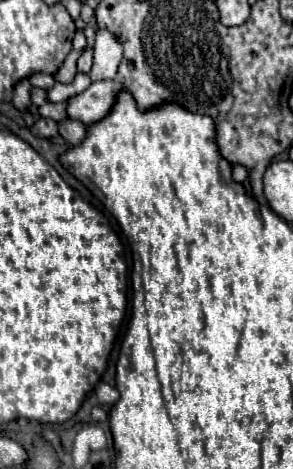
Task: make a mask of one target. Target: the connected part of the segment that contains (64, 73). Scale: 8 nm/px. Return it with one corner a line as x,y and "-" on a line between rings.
72,50
70,54
68,54
68,58
64,60
64,64
62,64
62,68
59,68
58,74
54,74
55,81
62,82
62,84
70,84
72,80
74,80
74,76
76,76
76,60
78,60
78,56
80,56
82,52
76,52
76,50

